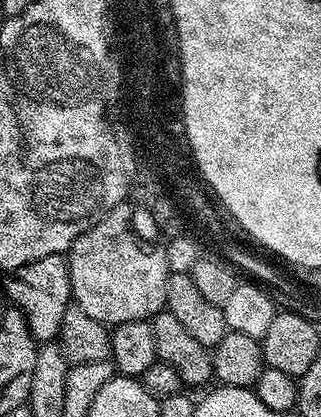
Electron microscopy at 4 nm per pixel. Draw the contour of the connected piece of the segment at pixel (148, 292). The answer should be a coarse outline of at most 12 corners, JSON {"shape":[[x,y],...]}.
{"shape":[[128,202],[67,252],[72,302],[106,325],[152,320],[171,274]]}

